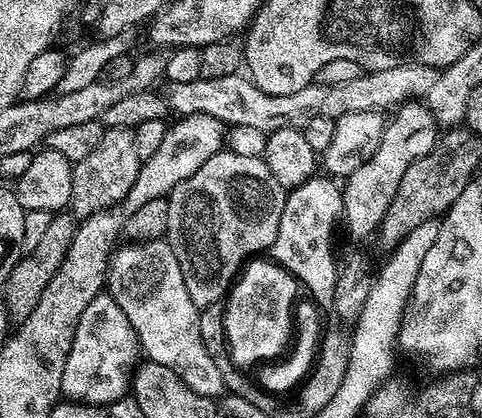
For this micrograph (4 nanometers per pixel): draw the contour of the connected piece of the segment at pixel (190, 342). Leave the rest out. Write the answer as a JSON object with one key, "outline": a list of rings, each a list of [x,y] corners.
{"outline":[[[165,237],[129,241],[124,245],[126,247],[118,246],[110,258],[107,291],[134,327],[140,348],[150,362],[163,364],[171,369],[193,392],[205,398],[218,398],[224,392],[223,373],[218,365],[220,362],[207,349],[201,336],[201,311],[187,294],[187,285],[183,285],[183,269],[179,269],[179,257],[175,257],[175,249],[171,249],[169,240]]]}

